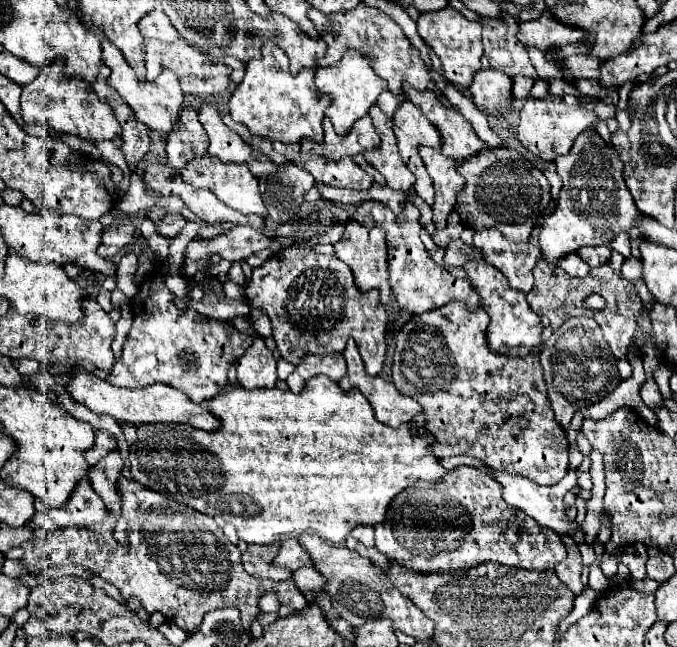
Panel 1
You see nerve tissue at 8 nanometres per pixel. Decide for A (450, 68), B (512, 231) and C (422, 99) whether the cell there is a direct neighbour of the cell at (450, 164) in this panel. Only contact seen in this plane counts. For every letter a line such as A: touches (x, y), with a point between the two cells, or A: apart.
A: apart
B: touches (463, 186)
C: touches (447, 156)

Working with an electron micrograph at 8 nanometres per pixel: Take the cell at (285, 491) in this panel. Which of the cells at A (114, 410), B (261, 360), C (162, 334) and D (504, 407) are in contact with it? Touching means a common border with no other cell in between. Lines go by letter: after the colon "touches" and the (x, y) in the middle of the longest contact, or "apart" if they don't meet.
A: touches (199, 428)
B: touches (256, 389)
C: touches (216, 395)
D: touches (433, 444)

